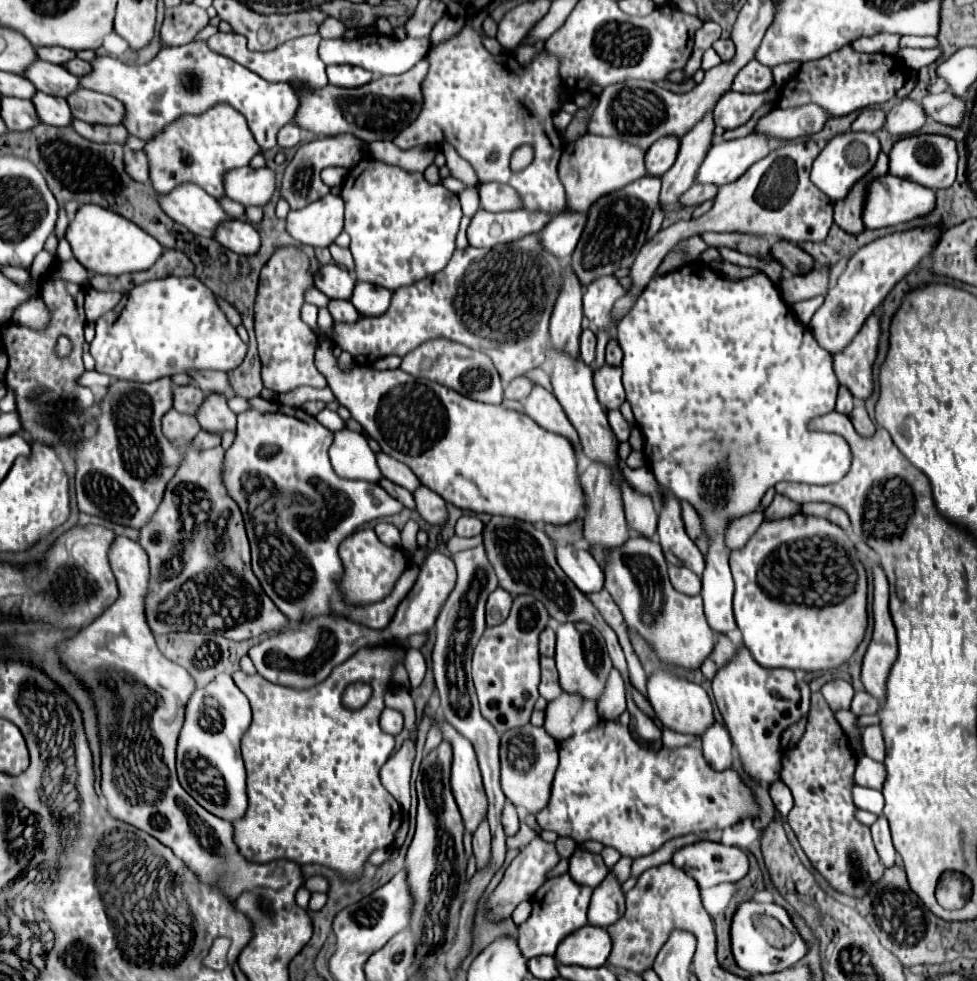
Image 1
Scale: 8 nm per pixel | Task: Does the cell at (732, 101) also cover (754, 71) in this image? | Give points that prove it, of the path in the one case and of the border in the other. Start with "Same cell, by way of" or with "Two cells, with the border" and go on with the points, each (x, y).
Two cells, with the border (732, 91), (739, 91), (747, 94), (760, 94), (766, 92), (772, 85), (775, 84)

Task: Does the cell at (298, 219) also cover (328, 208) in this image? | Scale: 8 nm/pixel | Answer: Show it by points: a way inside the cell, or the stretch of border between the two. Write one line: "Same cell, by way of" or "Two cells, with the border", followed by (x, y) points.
Same cell, by way of (315, 222)

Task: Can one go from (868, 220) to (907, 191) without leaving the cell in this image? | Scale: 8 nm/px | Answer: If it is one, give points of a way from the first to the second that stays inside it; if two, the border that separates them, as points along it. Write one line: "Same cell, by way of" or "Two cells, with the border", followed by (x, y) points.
Same cell, by way of (892, 205)

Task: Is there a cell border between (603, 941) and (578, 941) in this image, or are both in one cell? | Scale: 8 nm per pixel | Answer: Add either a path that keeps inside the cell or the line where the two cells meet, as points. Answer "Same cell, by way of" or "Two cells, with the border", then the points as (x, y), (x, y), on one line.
Same cell, by way of (590, 944)

